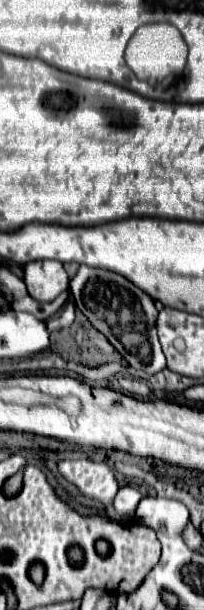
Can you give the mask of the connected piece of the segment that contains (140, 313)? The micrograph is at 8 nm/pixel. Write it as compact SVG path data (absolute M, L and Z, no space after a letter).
M80 265L78 273L70 281L70 291L74 295L76 307L120 351L130 367L142 369L150 375L166 367L166 359L156 335L158 311L148 293L144 293L140 287L136 287L118 273L94 269L88 265Z

